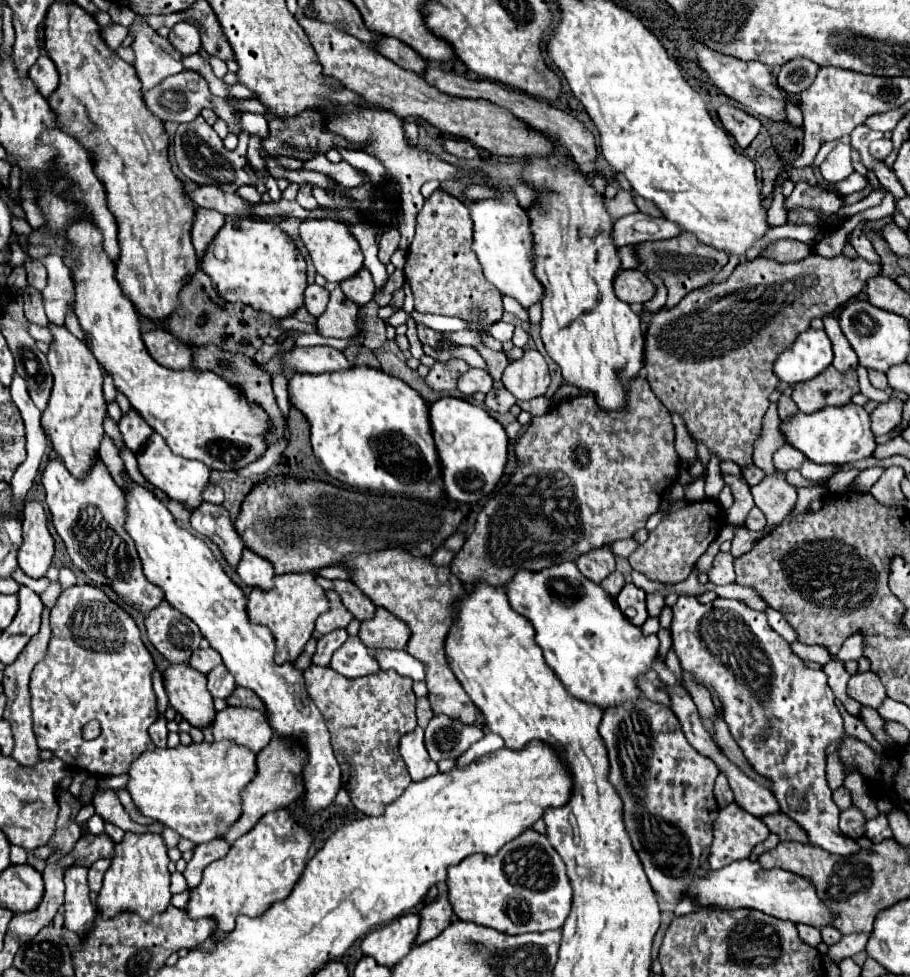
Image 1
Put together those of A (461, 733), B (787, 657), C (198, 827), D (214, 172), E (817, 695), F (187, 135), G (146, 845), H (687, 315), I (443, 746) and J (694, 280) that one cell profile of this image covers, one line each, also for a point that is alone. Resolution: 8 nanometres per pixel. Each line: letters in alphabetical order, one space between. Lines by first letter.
A I
B E
C
D F
G
H
J

